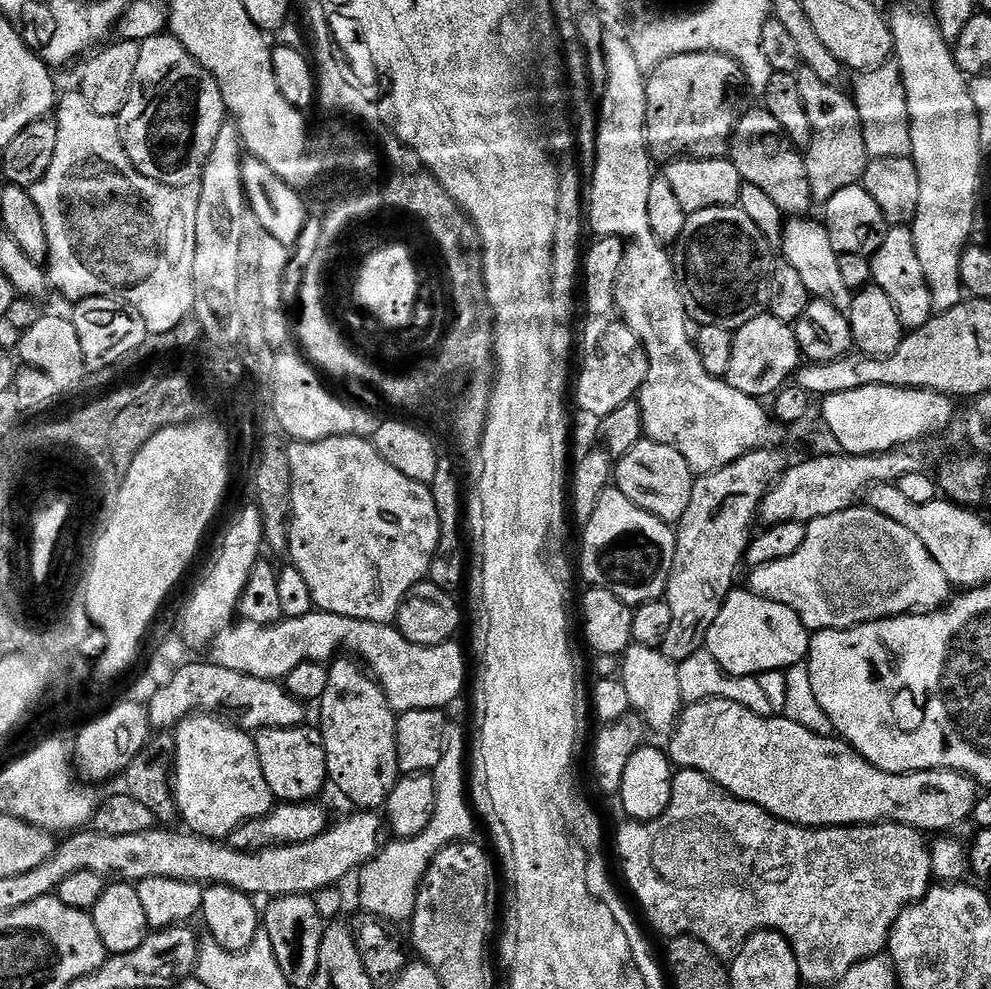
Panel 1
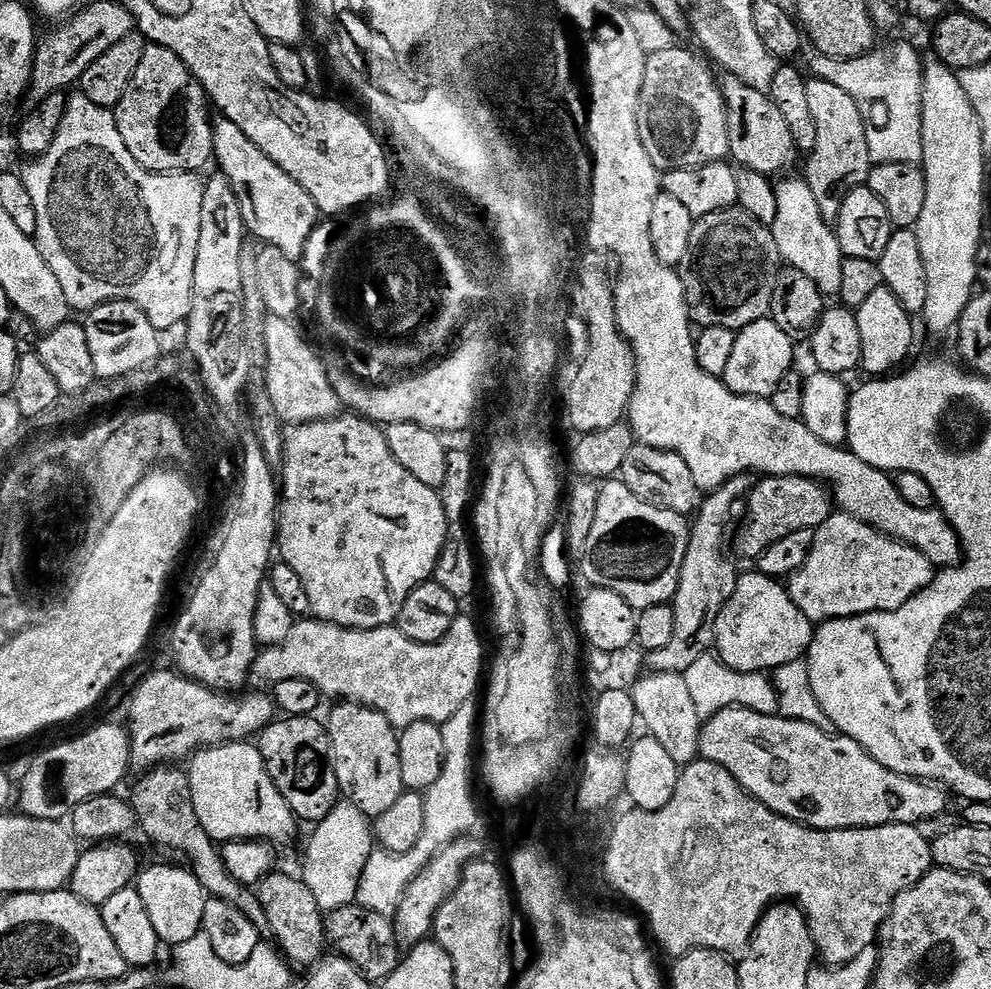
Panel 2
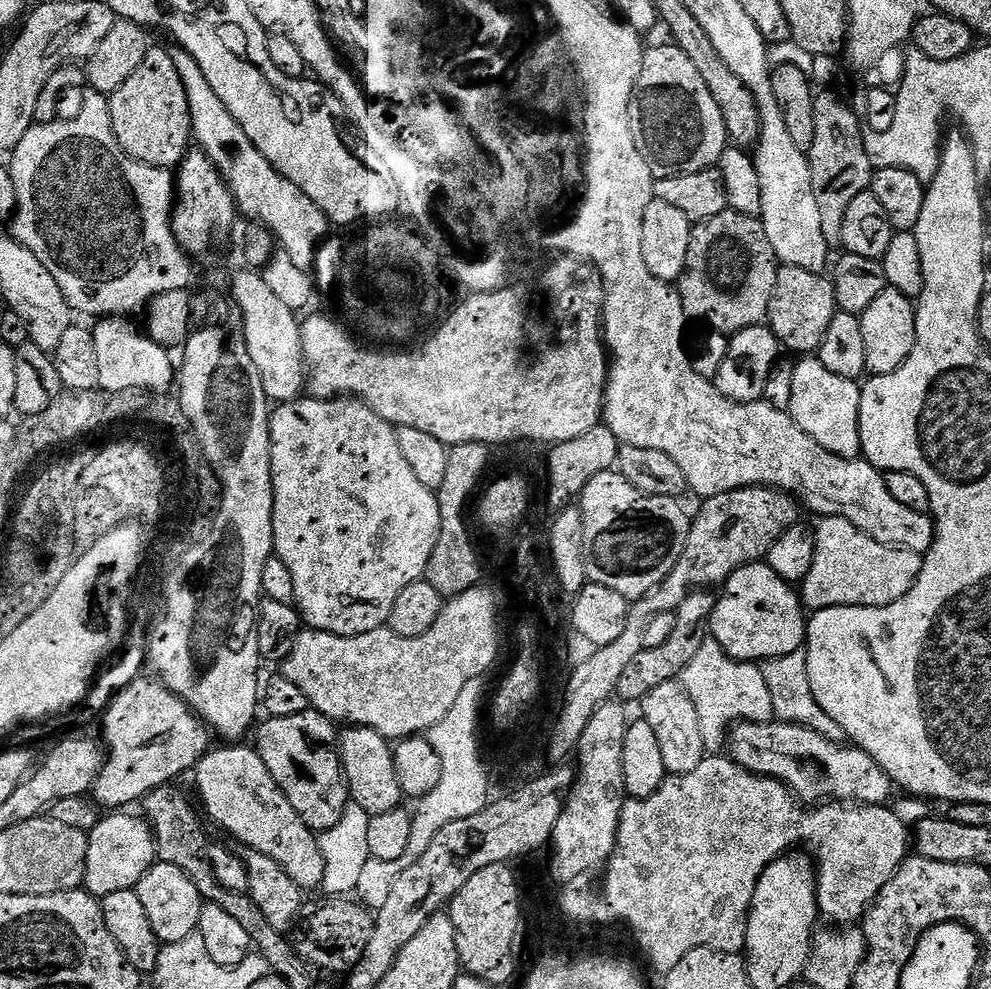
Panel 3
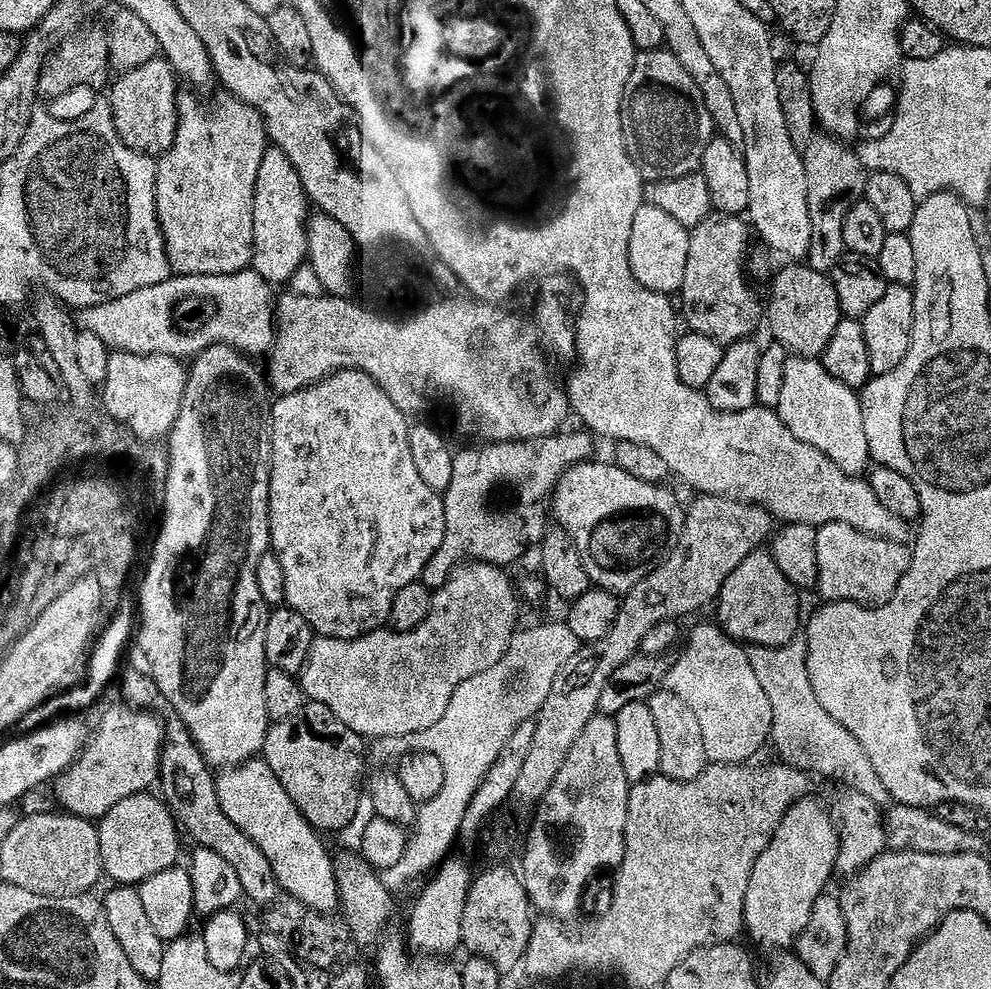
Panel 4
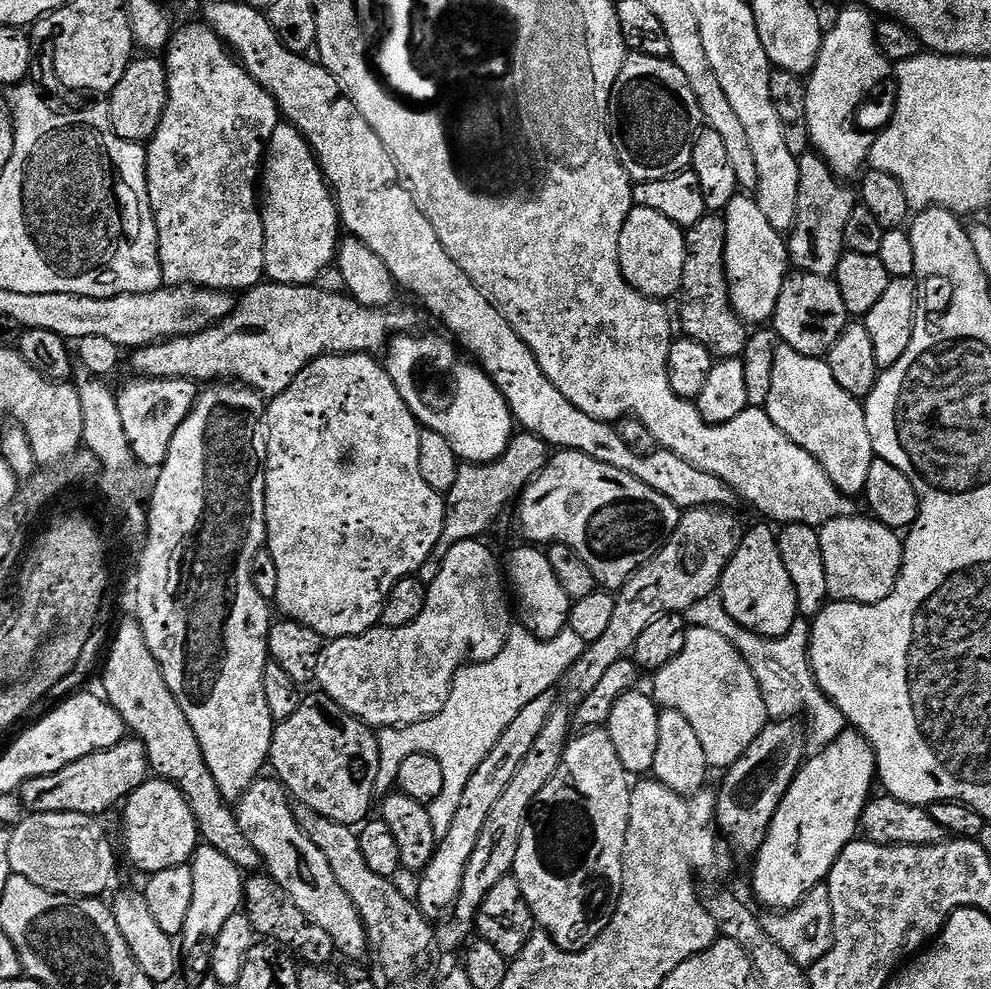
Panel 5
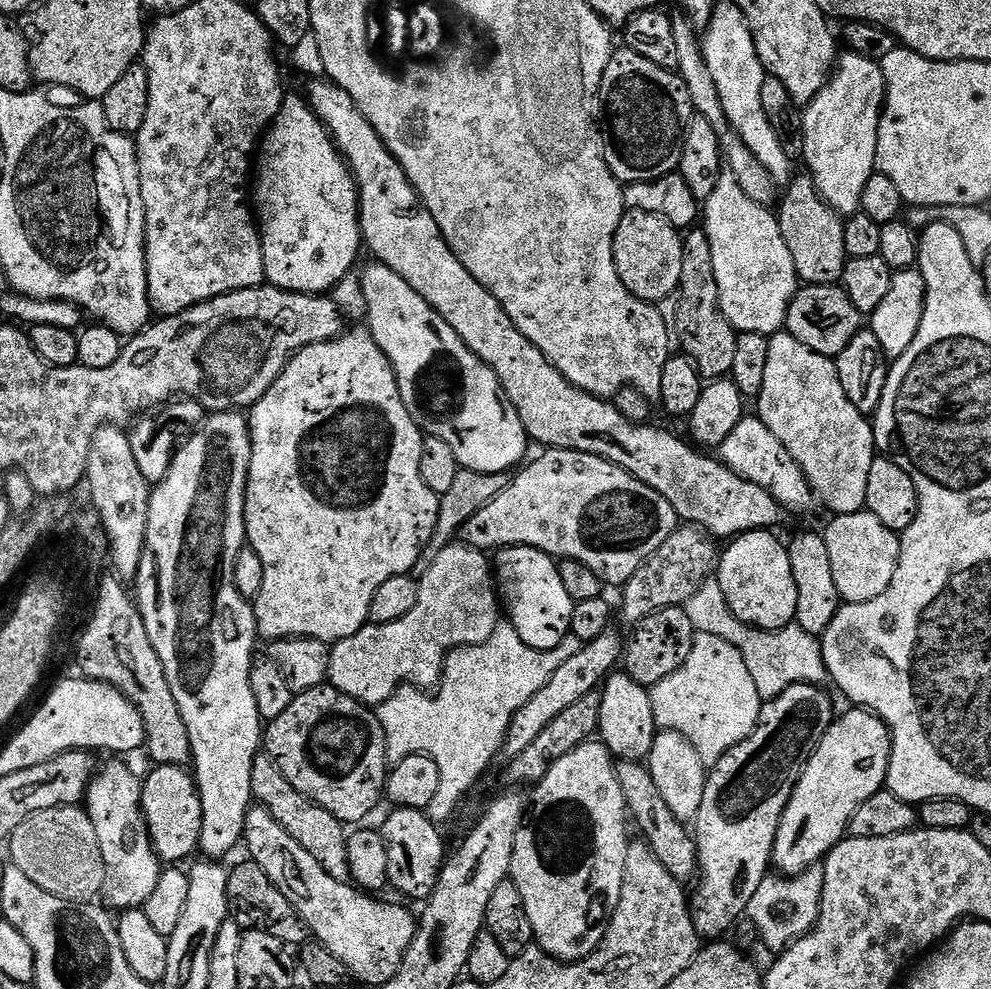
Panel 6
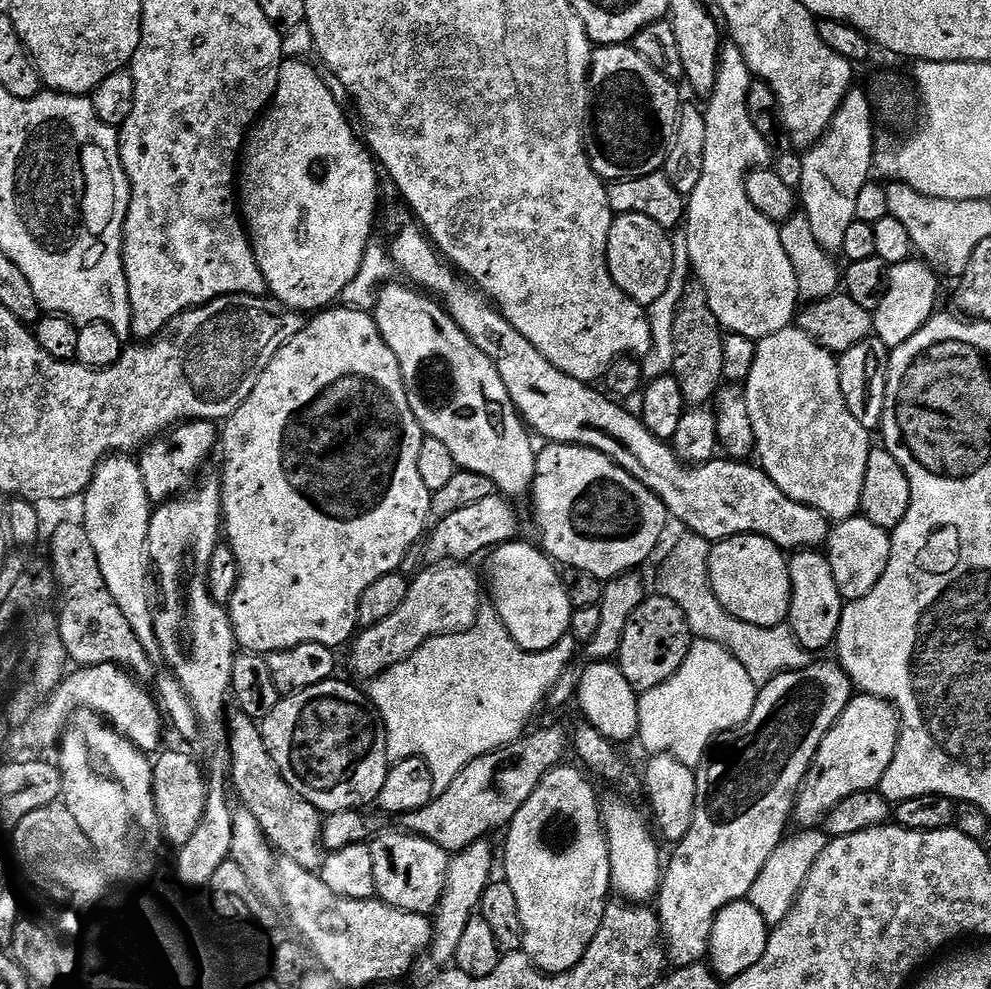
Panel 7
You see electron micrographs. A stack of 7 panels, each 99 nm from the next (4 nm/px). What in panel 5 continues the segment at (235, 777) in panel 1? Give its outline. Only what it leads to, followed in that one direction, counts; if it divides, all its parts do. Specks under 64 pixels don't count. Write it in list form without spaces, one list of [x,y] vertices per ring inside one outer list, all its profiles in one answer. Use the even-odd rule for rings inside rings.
[[[275,778],[255,780],[246,790],[244,797],[235,805],[236,821],[246,834],[246,838],[258,850],[267,875],[275,880],[290,898],[294,898],[294,906],[310,918],[310,922],[318,922],[330,938],[334,938],[334,946],[342,957],[360,958],[363,952],[369,951],[368,932],[355,906],[346,898],[346,890],[338,886],[334,874],[330,870],[330,862],[308,835],[302,831],[296,821],[296,813],[290,803],[290,797],[283,784]]]

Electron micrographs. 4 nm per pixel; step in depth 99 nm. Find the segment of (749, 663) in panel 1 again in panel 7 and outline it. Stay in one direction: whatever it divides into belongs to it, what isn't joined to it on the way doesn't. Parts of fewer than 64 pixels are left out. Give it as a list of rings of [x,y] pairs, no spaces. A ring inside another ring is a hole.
[[[732,536],[729,540],[713,543],[710,548],[710,578],[712,589],[724,609],[742,622],[750,622],[763,628],[778,628],[788,620],[792,605],[792,575],[788,569],[789,557],[764,536]]]

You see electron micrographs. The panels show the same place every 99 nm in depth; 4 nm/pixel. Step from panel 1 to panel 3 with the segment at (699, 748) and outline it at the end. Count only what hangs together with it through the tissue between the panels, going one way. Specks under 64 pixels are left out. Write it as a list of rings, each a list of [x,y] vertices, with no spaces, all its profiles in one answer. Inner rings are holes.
[[[741,722],[730,732],[730,756],[757,776],[780,780],[797,800],[808,806],[819,806],[825,802],[884,806],[893,799],[892,779],[880,769],[874,758],[870,758],[870,754],[844,742],[827,740],[822,734],[802,725]]]

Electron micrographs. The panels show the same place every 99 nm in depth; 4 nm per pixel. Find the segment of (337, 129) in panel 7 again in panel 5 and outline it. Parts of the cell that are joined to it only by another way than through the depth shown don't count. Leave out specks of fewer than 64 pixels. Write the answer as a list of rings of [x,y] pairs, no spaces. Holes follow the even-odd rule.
[[[282,122],[274,130],[274,134],[268,143],[268,151],[265,152],[262,161],[262,175],[258,181],[258,203],[260,206],[260,217],[264,223],[264,275],[274,284],[294,284],[297,286],[312,286],[320,277],[321,272],[333,267],[336,259],[336,249],[342,239],[342,225],[340,222],[340,211],[336,208],[336,197],[332,195],[331,187],[324,179],[320,163],[316,160],[312,148],[304,141],[304,135],[298,131],[293,124]]]

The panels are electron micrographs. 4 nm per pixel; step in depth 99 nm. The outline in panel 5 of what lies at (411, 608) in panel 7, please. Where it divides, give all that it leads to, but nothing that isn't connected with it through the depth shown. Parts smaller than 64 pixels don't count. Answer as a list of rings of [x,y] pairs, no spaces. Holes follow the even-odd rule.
[[[483,539],[467,540],[458,542],[458,546],[449,550],[446,562],[442,562],[442,570],[438,570],[438,578],[428,585],[426,610],[422,610],[410,626],[377,626],[360,636],[347,636],[325,643],[315,678],[315,683],[324,687],[321,688],[323,695],[373,730],[403,728],[406,724],[429,720],[442,711],[458,670],[467,664],[490,662],[490,658],[506,646],[508,633],[514,627],[514,612],[510,607],[501,561],[500,564],[496,561],[495,554],[484,543]]]

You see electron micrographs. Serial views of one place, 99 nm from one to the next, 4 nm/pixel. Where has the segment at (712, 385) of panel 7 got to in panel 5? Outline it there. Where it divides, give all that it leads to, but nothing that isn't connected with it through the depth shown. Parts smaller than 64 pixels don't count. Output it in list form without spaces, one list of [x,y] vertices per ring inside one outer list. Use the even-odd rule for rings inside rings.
[[[706,214],[685,233],[685,266],[682,271],[682,282],[678,293],[678,324],[684,327],[683,335],[687,339],[698,342],[710,352],[716,360],[734,360],[743,357],[750,328],[739,314],[732,308],[732,300],[728,297],[728,279],[724,269],[724,221],[719,215]]]

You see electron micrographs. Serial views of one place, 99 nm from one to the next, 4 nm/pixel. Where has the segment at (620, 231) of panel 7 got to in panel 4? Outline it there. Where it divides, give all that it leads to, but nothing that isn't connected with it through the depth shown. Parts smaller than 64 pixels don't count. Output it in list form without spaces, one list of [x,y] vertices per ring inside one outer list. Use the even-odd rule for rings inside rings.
[[[645,203],[640,207],[630,236],[631,270],[644,289],[667,296],[677,295],[686,276],[689,257],[689,229],[679,225],[670,214]]]

